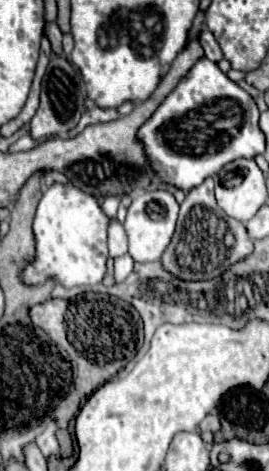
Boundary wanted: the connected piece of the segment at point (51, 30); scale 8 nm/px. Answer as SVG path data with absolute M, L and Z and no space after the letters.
M47 22L45 25L46 35L50 41L52 51L57 56L60 56L63 53L62 48L62 39L63 33L58 27L56 22Z

